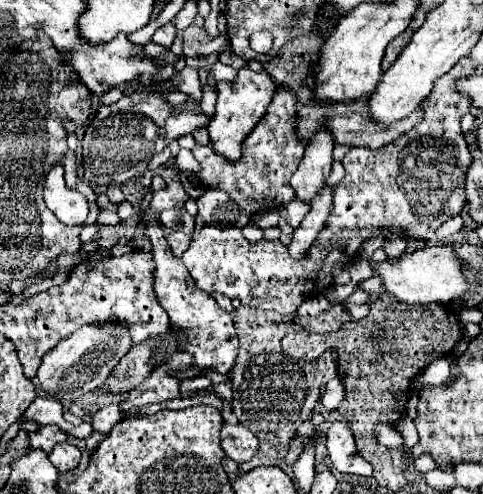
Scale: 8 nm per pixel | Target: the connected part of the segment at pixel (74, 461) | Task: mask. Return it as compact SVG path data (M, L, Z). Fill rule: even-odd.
M65 440L65 442L61 442L61 444L55 444L53 452L49 452L49 460L53 462L53 466L55 466L59 472L77 468L79 458L81 458L81 450L79 450L71 440Z

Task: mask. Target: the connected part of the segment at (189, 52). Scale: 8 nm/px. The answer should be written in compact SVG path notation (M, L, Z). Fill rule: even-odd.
M195 16L193 24L183 34L183 54L185 56L199 56L199 54L217 54L221 46L227 46L227 36L217 34L209 36L204 26L204 18Z

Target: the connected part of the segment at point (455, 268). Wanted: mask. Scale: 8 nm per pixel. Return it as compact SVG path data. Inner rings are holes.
M425 246L415 252L403 252L397 258L387 258L373 264L373 274L383 280L383 290L393 294L403 304L449 304L467 292L467 280L461 274L459 258L449 246Z

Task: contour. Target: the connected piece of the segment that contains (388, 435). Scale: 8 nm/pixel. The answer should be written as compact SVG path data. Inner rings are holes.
M385 423L375 425L375 433L378 442L388 448L401 448L403 446L403 438L400 433L396 432L391 426Z

